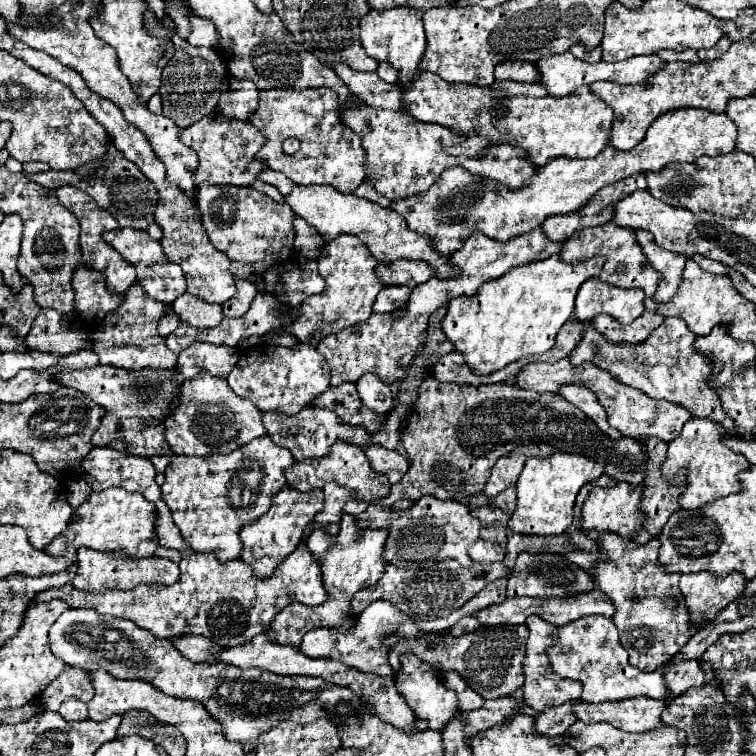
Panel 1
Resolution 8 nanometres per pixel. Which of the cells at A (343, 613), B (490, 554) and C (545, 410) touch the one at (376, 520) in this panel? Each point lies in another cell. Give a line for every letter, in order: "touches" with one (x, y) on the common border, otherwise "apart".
A: touches (376, 528)
B: touches (469, 549)
C: touches (442, 499)

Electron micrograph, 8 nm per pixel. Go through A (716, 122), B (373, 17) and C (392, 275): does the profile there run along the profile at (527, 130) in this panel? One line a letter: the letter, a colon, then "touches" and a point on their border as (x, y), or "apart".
A: touches (573, 157)
B: touches (413, 81)
C: apart

